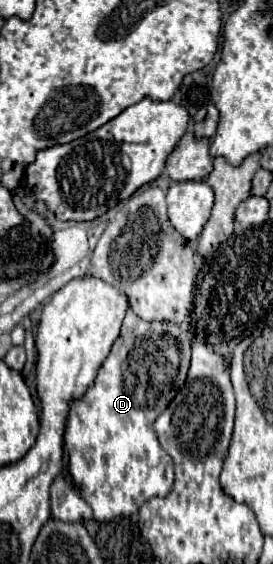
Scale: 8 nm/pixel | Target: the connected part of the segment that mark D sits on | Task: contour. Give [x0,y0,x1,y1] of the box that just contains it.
[64,317,190,521]

